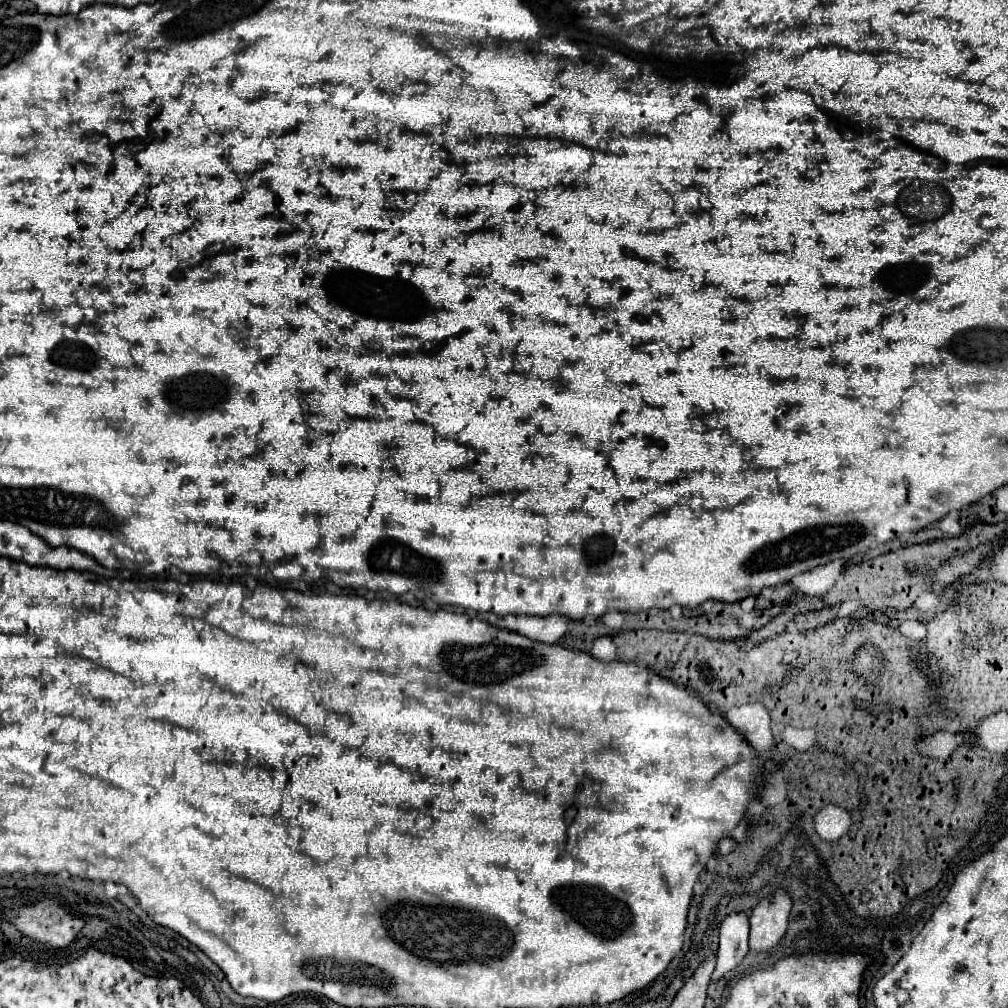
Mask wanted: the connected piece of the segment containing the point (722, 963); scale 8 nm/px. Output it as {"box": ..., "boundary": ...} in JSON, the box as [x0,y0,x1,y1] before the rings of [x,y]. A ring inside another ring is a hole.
{"box":[713,914,749,982],"boundary":[[[729,914],[721,922],[717,968],[713,972],[713,982],[719,982],[727,972],[735,970],[737,964],[745,958],[745,954],[749,952],[747,936],[749,936],[749,918],[745,914]]]}

